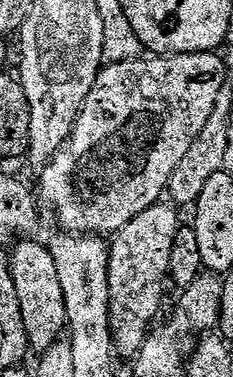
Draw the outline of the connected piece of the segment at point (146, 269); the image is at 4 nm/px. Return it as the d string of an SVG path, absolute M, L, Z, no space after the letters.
M167 202L152 205L114 233L108 258L108 306L111 313L111 339L120 357L138 356L147 341L151 323L163 304L163 283L168 283L170 254L181 227L180 209Z

